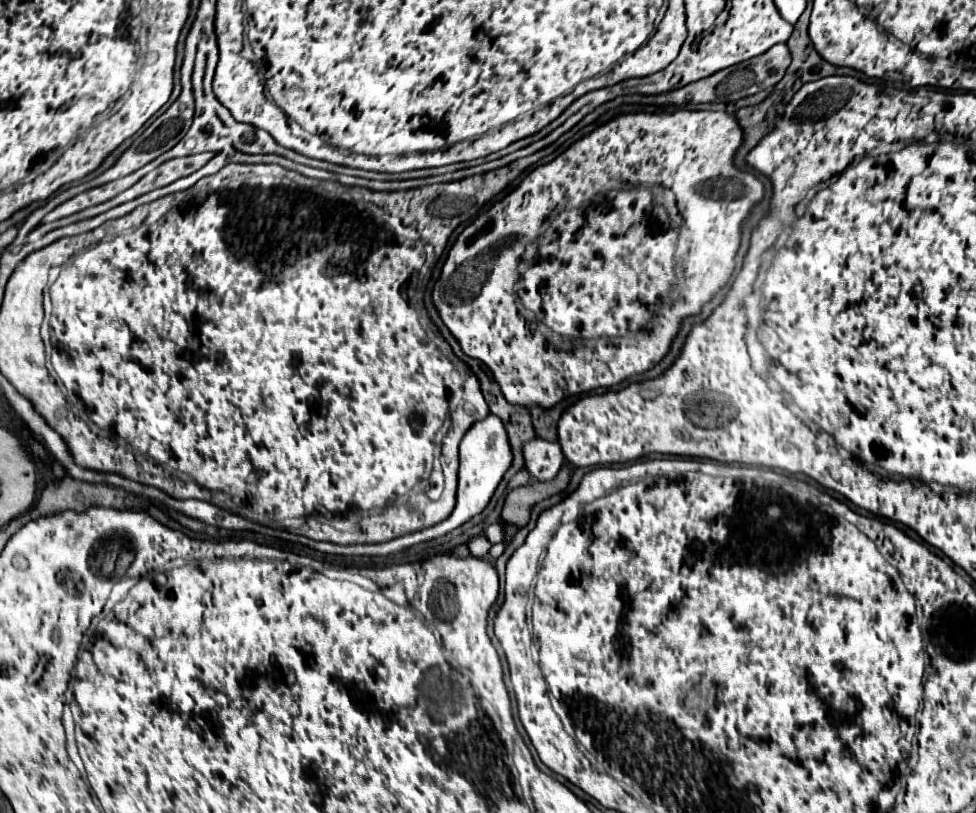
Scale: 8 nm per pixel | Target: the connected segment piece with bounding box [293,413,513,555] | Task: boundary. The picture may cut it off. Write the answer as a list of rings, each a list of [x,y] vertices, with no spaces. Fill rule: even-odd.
[[[489,413],[485,419],[477,421],[469,433],[465,433],[461,445],[459,445],[459,487],[457,487],[457,505],[453,509],[453,513],[439,525],[431,527],[431,529],[423,529],[423,531],[417,531],[417,533],[409,533],[409,535],[403,535],[399,539],[393,539],[393,541],[387,541],[387,543],[375,543],[375,545],[335,545],[335,543],[329,543],[324,541],[314,541],[303,536],[293,537],[295,542],[300,544],[306,544],[312,549],[321,551],[321,553],[333,553],[333,555],[391,555],[391,553],[399,553],[399,551],[405,551],[417,543],[423,543],[423,541],[431,541],[431,539],[437,539],[437,537],[443,537],[447,535],[449,531],[461,527],[463,523],[467,523],[469,519],[473,519],[475,515],[479,515],[489,499],[493,497],[497,485],[501,483],[505,471],[511,467],[511,461],[513,461],[513,451],[511,451],[511,445],[509,445],[509,437],[507,437],[507,431],[505,431],[505,425],[503,421]]]

